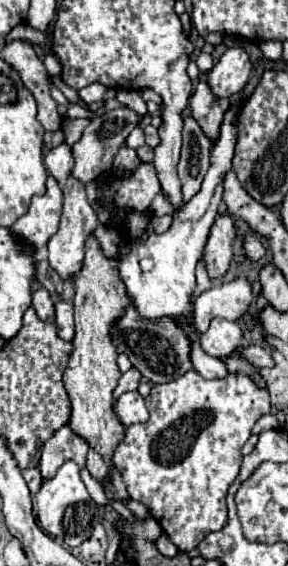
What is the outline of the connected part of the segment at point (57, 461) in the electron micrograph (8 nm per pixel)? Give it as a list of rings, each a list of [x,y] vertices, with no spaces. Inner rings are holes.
[[[64,425],[54,433],[54,437],[50,437],[44,443],[40,457],[40,473],[44,479],[50,479],[64,461],[74,461],[78,467],[84,469],[86,453],[88,453],[86,439],[76,435],[70,429],[70,425]]]

